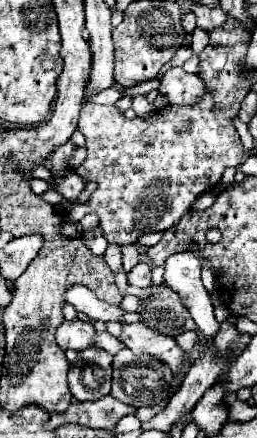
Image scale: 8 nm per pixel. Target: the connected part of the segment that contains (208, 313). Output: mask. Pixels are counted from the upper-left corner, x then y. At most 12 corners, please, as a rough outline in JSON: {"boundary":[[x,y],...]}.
{"boundary":[[192,252],[170,256],[164,284],[206,336],[218,332],[212,300]]}

